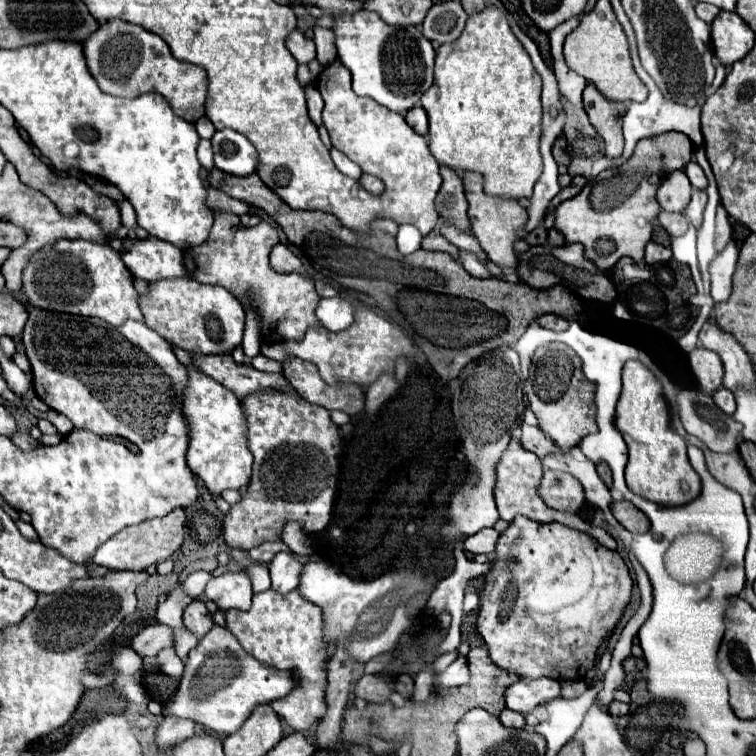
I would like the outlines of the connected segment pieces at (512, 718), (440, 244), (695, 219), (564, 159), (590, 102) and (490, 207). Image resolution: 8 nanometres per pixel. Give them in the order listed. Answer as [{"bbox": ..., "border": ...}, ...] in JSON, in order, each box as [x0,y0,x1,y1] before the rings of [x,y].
[{"bbox":[500,708,526,728],"border":[[[504,708],[504,710],[500,712],[500,722],[502,722],[504,726],[508,726],[508,728],[524,728],[524,726],[526,726],[524,716],[518,714],[518,712],[512,712],[512,710],[508,710],[508,708]]]},{"bbox":[422,230,460,260],"border":[[[438,230],[430,232],[428,236],[424,236],[422,248],[424,248],[424,250],[440,250],[440,252],[448,252],[454,260],[458,260],[458,254],[460,254],[460,250],[458,250],[454,244],[450,244]]]},{"bbox":[686,190,706,230],"border":[[[694,190],[692,192],[692,200],[686,208],[686,218],[690,220],[690,224],[698,230],[702,226],[702,214],[704,214],[704,208],[706,208],[706,192],[704,190]]]},{"bbox":[552,136,570,166],"border":[[[560,136],[560,138],[554,142],[552,152],[554,152],[554,160],[556,160],[558,164],[564,164],[564,166],[570,164],[570,154],[568,154],[568,150],[566,150],[566,138],[564,138],[564,136]]]},{"bbox":[584,84,626,158],"border":[[[588,84],[584,88],[584,108],[592,126],[606,142],[606,156],[618,158],[624,148],[622,116],[626,114],[626,104],[604,98],[594,84]]]},{"bbox":[464,172,528,268],"border":[[[466,172],[464,174],[464,190],[466,190],[466,198],[468,198],[468,218],[472,224],[472,232],[478,238],[482,250],[486,252],[486,256],[504,268],[516,268],[518,266],[518,258],[514,252],[514,242],[516,242],[516,232],[520,228],[524,228],[528,214],[526,210],[516,202],[516,200],[504,200],[504,198],[496,198],[496,196],[486,196],[482,190],[482,176],[476,172]]]}]

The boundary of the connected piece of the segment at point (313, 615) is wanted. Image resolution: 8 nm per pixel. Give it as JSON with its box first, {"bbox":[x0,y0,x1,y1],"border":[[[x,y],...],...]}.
{"bbox":[226,588,328,732],"border":[[[268,588],[266,592],[254,594],[252,608],[246,612],[228,610],[226,628],[236,636],[242,648],[256,660],[266,662],[278,670],[286,670],[294,676],[294,688],[286,698],[270,702],[272,710],[286,720],[296,732],[316,730],[326,714],[326,686],[328,686],[328,644],[324,640],[324,618],[322,610],[308,602],[298,588],[286,596]]]}

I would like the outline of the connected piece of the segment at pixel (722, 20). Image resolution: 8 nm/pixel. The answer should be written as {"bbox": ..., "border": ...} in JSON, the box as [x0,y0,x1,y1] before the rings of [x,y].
{"bbox":[712,10,754,66],"border":[[[722,10],[712,22],[712,46],[724,66],[742,60],[754,46],[754,32],[736,14]]]}

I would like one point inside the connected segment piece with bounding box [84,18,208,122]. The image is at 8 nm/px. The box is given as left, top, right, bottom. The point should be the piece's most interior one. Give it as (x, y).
(127, 61)

